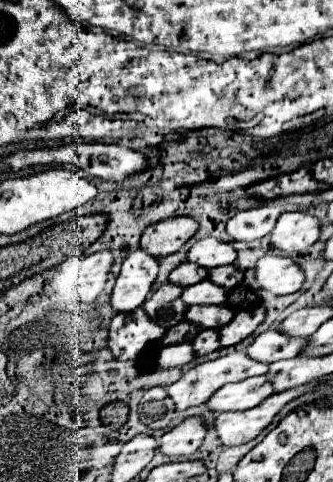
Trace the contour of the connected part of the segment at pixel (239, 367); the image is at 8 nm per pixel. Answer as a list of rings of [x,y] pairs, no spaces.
[[[231,352],[231,354],[223,356],[223,358],[197,364],[195,368],[187,370],[187,372],[185,372],[175,384],[171,384],[167,390],[169,390],[169,396],[173,398],[173,402],[177,404],[177,412],[183,412],[183,410],[187,410],[187,408],[205,404],[221,386],[225,386],[225,384],[229,384],[229,382],[241,382],[241,380],[245,380],[245,378],[259,376],[259,374],[267,374],[267,372],[269,372],[269,364],[263,364],[263,362],[257,362],[257,360],[249,358],[245,352]]]

